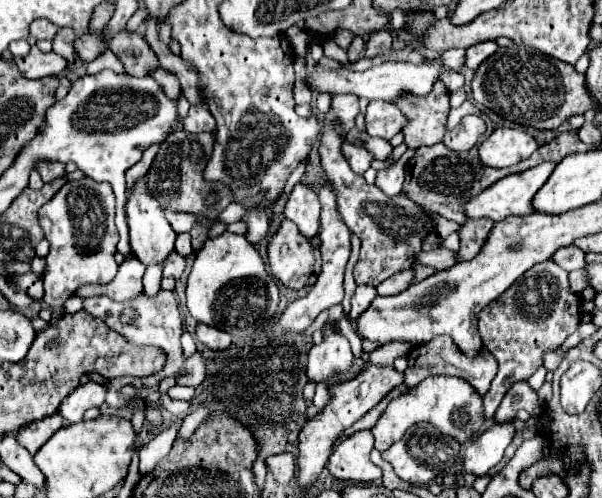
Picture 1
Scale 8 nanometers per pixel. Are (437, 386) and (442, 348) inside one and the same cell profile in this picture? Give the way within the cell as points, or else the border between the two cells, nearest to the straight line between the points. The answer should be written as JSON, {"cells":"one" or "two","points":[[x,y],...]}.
{"cells":"two","points":[[410,388],[414,388],[425,378],[431,376],[456,376],[465,379],[483,396]]}

